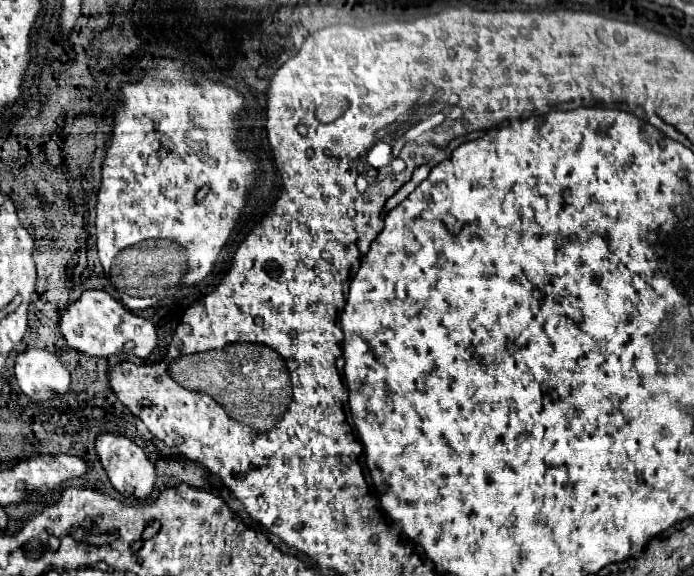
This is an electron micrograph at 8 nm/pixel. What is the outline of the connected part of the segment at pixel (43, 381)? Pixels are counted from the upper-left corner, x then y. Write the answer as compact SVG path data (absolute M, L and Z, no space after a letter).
M27 349L15 361L17 383L27 397L43 401L59 389L71 387L71 373L61 359L47 349Z

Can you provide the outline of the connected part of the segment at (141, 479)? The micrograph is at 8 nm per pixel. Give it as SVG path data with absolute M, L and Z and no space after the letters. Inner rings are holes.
M103 433L97 437L97 455L103 463L103 467L109 473L109 479L113 483L113 487L125 495L125 497L135 497L135 499L147 499L153 489L155 489L155 481L157 481L157 471L153 461L143 453L143 449L139 445L135 445L131 439L123 437L123 435L111 435L111 433Z

